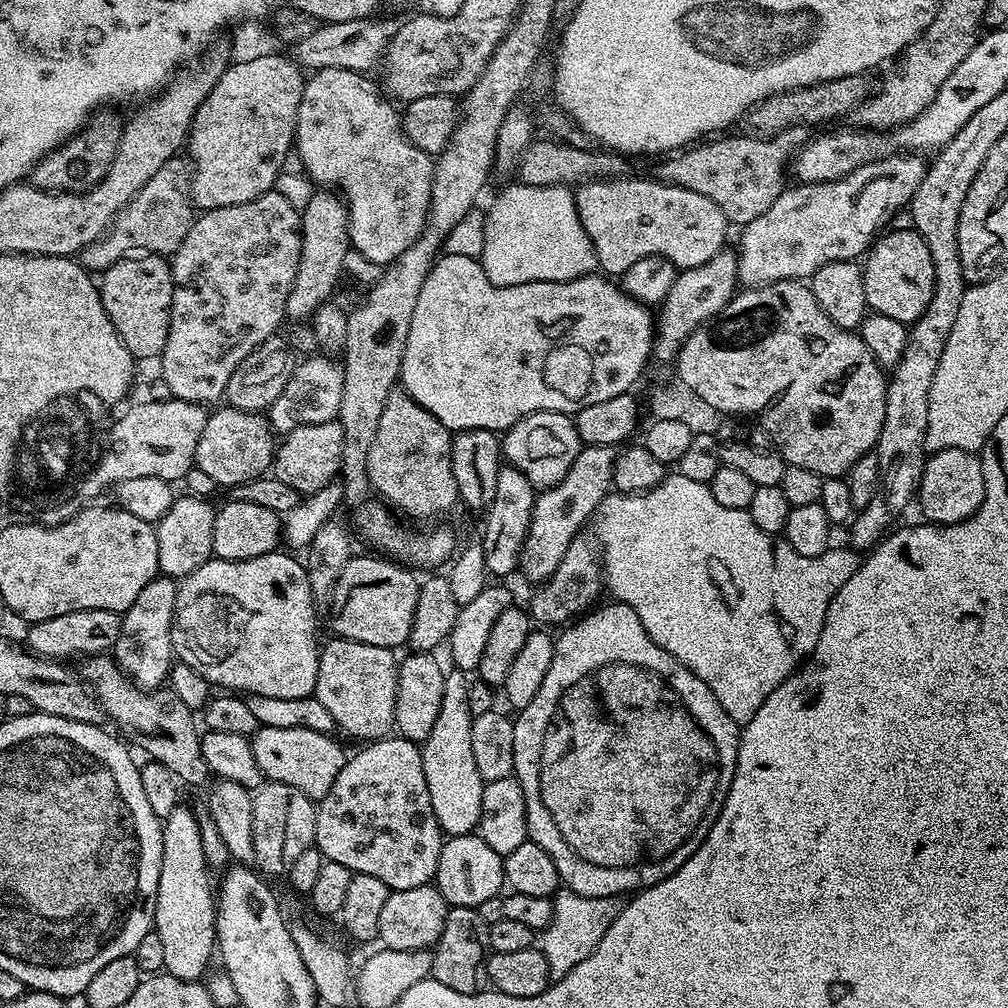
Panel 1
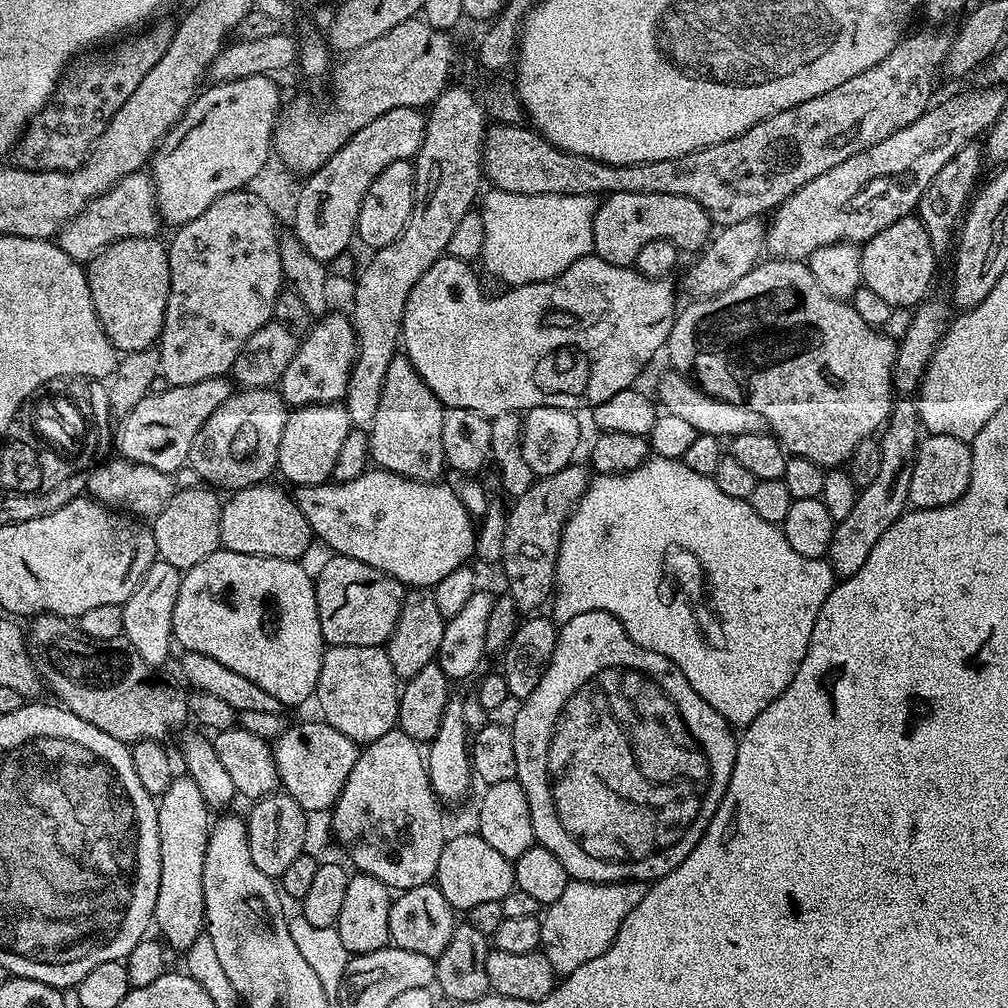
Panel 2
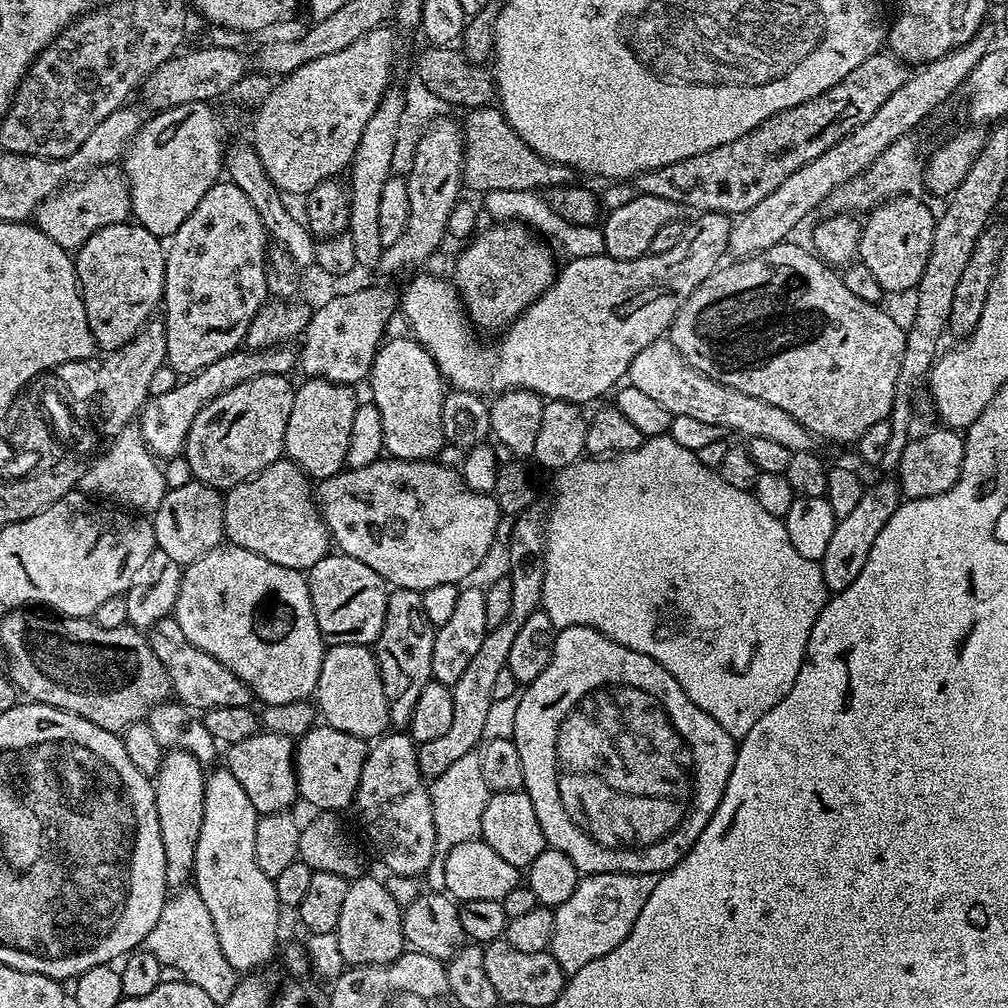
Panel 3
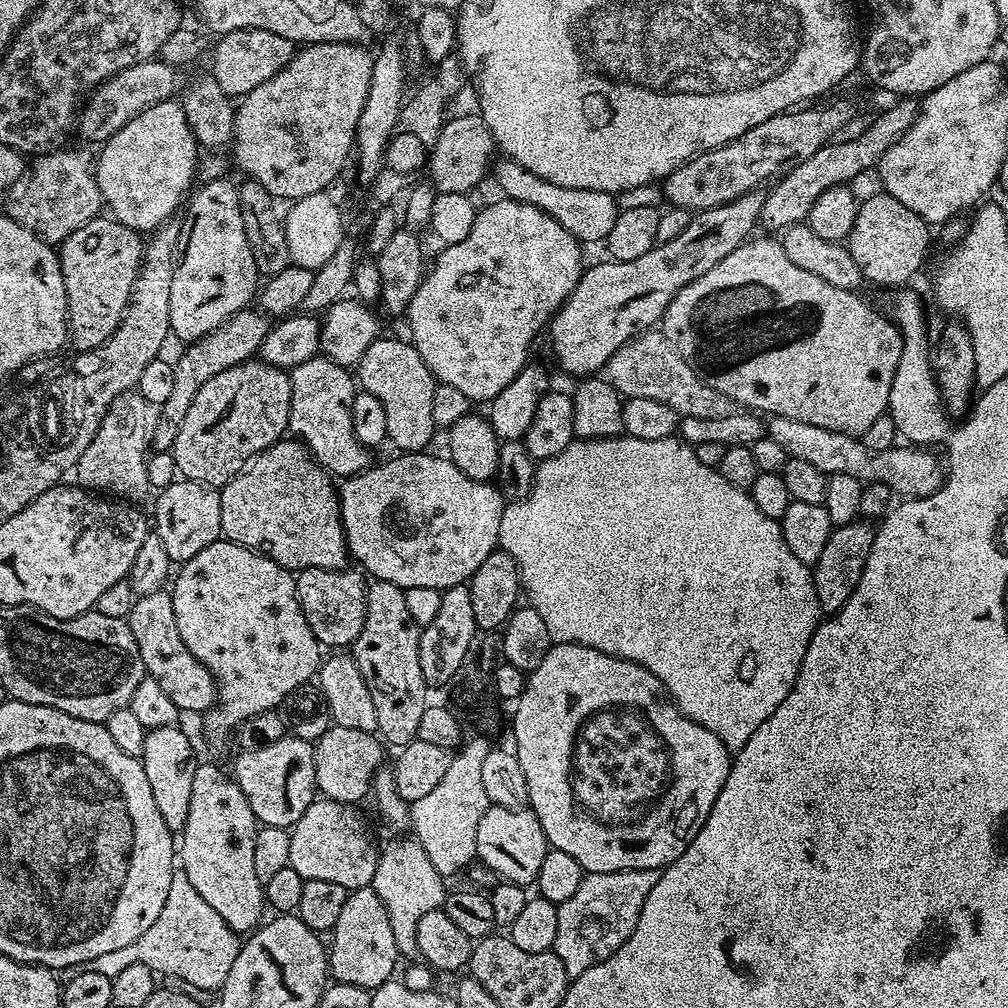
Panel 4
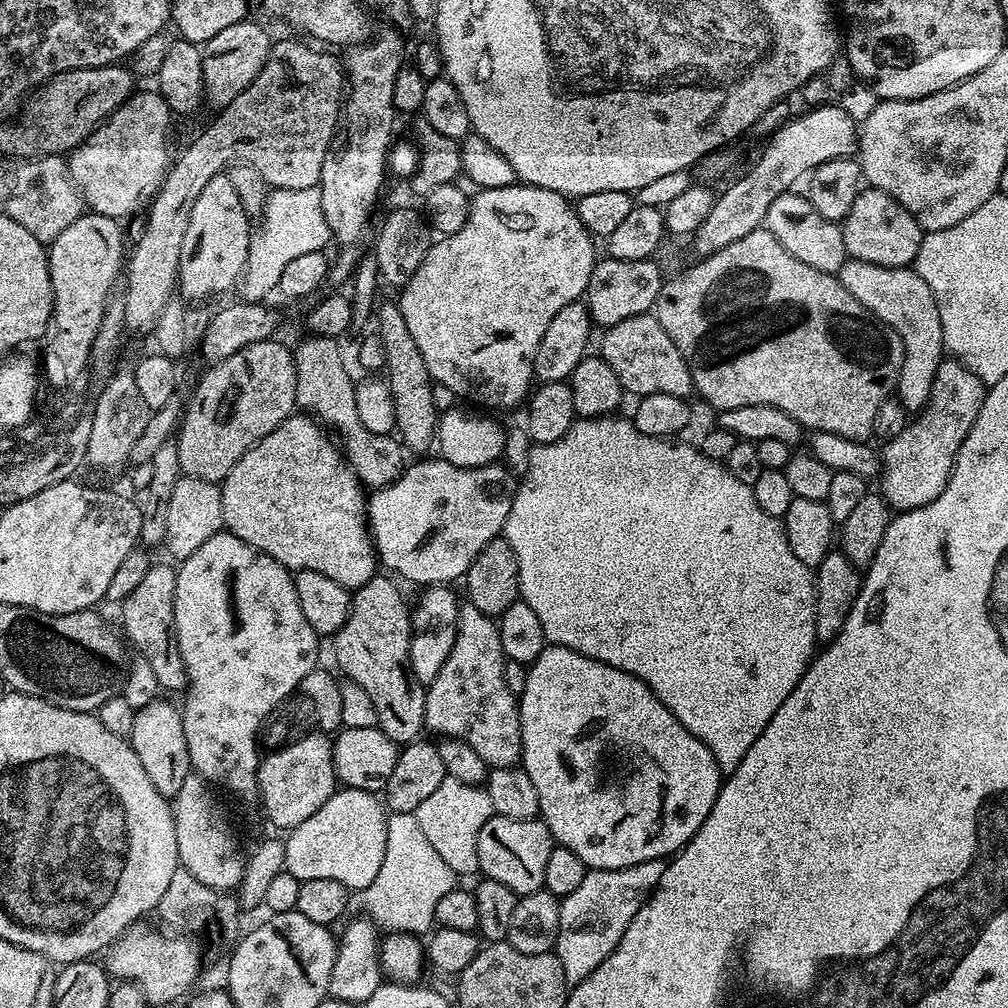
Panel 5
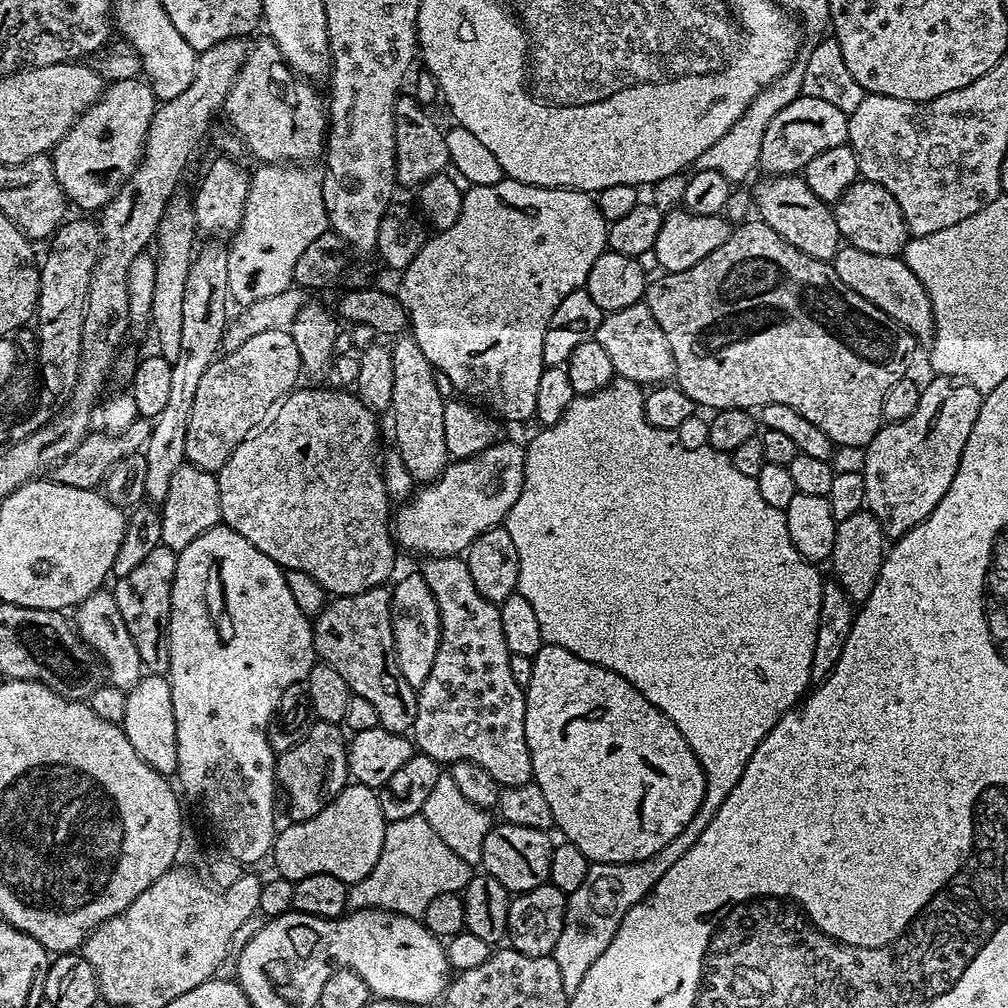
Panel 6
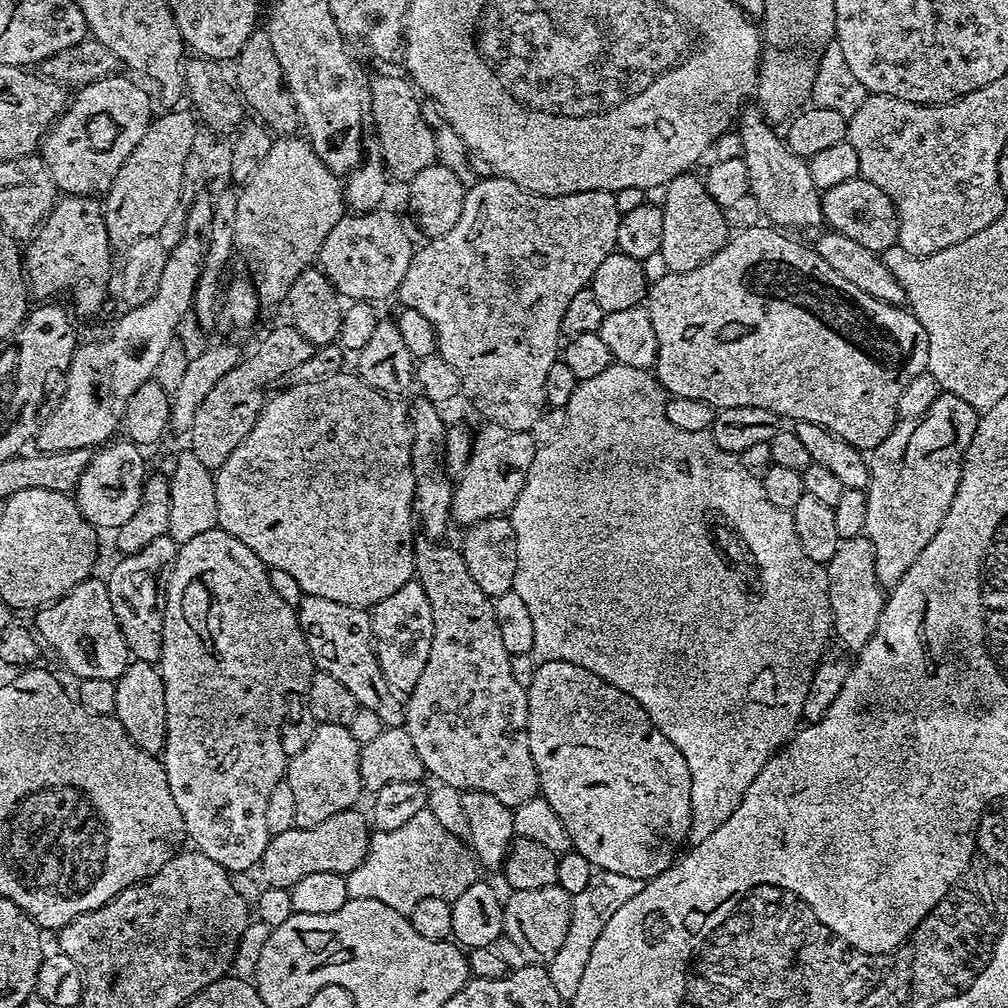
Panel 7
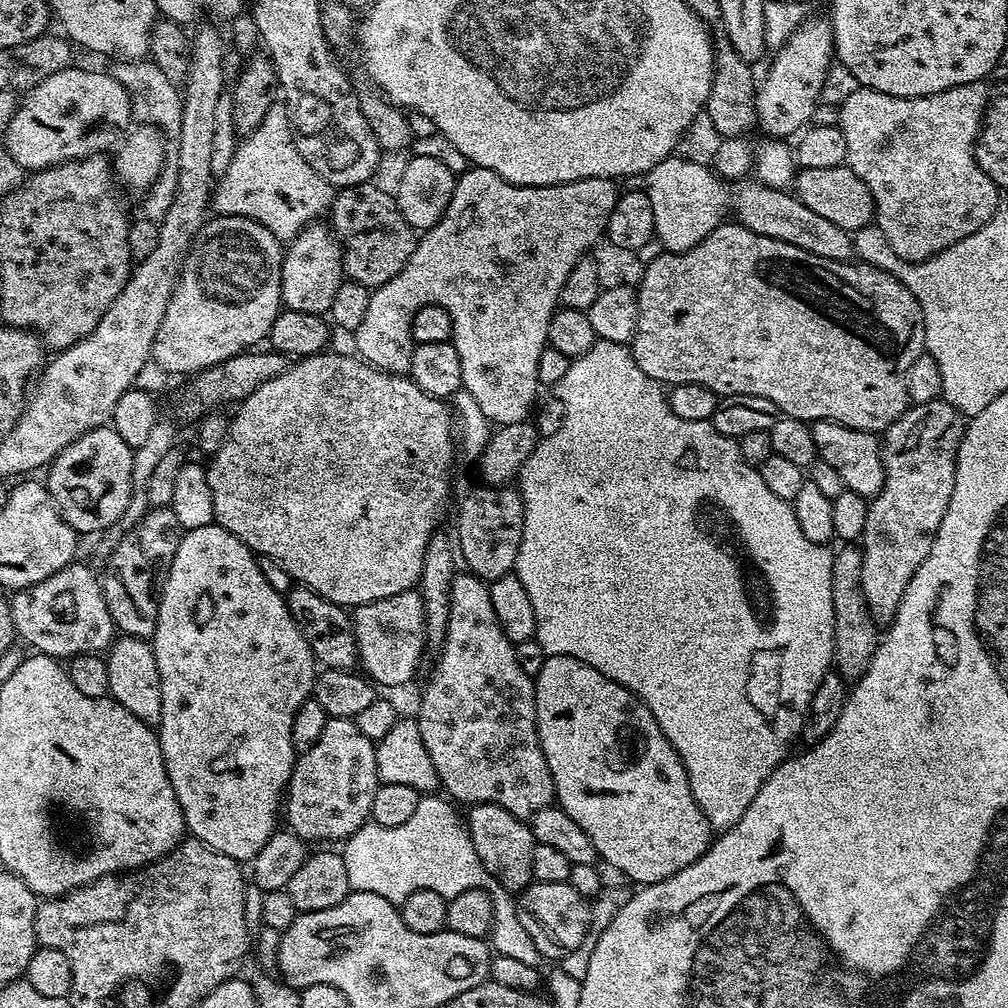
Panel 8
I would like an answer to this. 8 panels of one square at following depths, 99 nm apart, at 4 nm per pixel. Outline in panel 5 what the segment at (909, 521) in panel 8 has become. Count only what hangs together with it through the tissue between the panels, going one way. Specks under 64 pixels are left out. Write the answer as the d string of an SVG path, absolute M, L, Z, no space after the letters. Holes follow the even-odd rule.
M955 358L941 360L938 374L934 374L928 405L908 423L898 438L883 445L878 492L890 509L897 513L914 512L932 504L934 498L942 494L956 464L958 450L962 442L966 442L974 418L978 418L978 410L982 410L985 391L984 383L962 361Z

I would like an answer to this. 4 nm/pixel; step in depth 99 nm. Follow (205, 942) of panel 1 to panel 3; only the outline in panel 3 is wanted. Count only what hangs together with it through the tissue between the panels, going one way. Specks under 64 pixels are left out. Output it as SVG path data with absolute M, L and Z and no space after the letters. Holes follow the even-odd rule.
M181 748L165 751L158 774L154 778L158 830L162 830L162 850L166 850L166 882L169 889L179 890L193 879L194 850L198 830L202 828L205 765Z

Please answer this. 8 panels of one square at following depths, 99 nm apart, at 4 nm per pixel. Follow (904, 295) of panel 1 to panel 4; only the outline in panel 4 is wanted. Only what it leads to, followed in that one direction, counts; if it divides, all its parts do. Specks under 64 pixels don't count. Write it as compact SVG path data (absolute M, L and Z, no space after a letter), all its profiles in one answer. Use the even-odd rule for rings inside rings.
M887 194L859 201L854 226L850 230L846 247L865 281L886 284L890 290L899 289L920 267L928 256L930 225L914 210L906 210L898 198Z

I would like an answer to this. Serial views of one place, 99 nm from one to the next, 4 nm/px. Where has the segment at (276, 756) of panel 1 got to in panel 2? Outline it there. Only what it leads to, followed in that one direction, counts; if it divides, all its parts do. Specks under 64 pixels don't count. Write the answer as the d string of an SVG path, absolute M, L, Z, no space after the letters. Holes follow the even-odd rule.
M315 719L305 724L293 723L276 739L272 750L276 773L280 776L279 787L308 814L327 813L331 809L361 754L355 740L346 738L346 734L334 730L334 726L324 723L323 719Z

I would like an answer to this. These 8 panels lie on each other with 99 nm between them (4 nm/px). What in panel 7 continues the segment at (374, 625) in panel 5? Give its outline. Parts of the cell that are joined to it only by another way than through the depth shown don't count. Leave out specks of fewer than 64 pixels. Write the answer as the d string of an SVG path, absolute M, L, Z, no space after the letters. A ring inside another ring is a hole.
M301 595L295 610L313 665L321 672L334 674L334 678L354 694L361 708L374 710L374 714L382 718L385 728L403 728L405 701L401 693L386 682L386 674L382 674L372 639L371 615L362 608L330 602L330 598L306 595Z

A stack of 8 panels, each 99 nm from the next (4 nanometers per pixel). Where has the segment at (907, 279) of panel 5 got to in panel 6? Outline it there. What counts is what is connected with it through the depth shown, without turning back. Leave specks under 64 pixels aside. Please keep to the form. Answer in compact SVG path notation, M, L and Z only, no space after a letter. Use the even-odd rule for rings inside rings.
M841 246L836 249L836 258L831 261L833 270L854 290L854 294L862 294L866 302L878 306L882 314L886 314L896 324L901 324L909 334L921 345L931 345L936 335L934 312L922 282L918 282L918 274L906 266L900 256L886 254L866 254L866 250L858 250L851 246Z

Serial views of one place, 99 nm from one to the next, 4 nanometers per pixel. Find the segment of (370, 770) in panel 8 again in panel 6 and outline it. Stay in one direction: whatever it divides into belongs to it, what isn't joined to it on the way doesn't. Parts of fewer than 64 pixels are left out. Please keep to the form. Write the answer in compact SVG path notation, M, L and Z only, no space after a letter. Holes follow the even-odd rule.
M313 723L306 738L290 750L279 753L276 762L276 783L288 795L288 808L293 821L309 820L349 783L346 732L339 724Z

